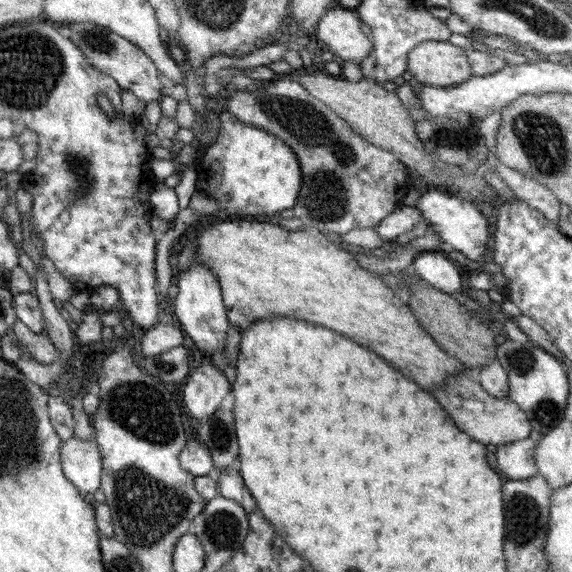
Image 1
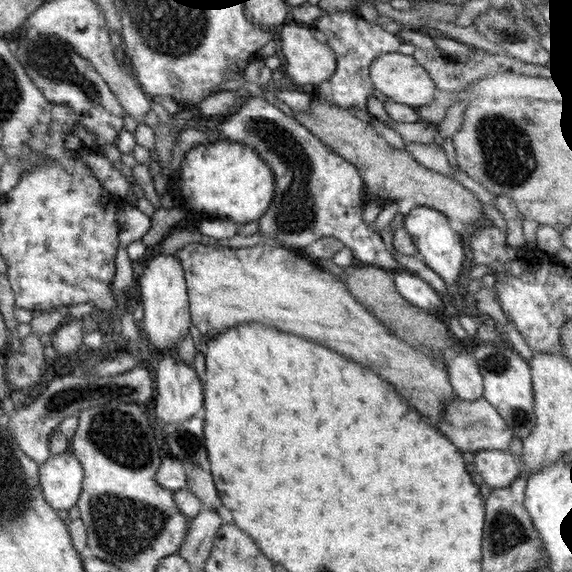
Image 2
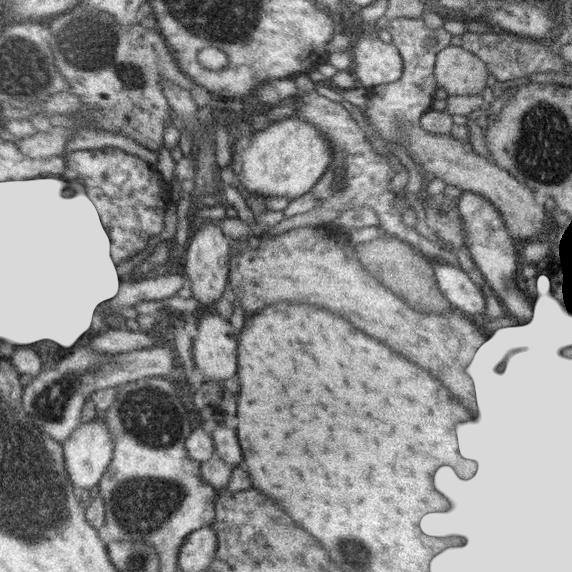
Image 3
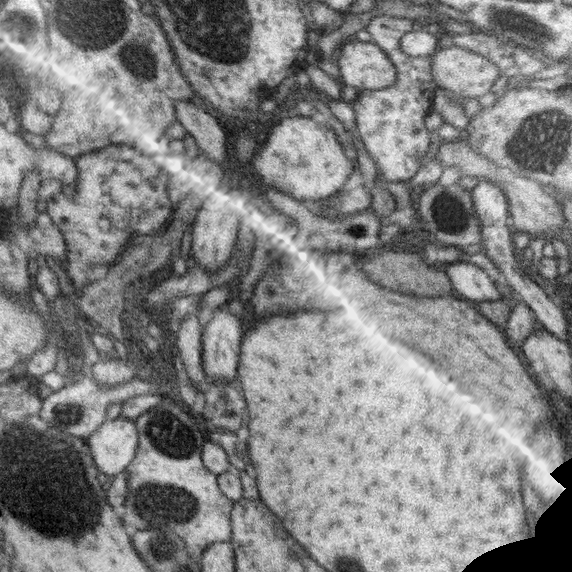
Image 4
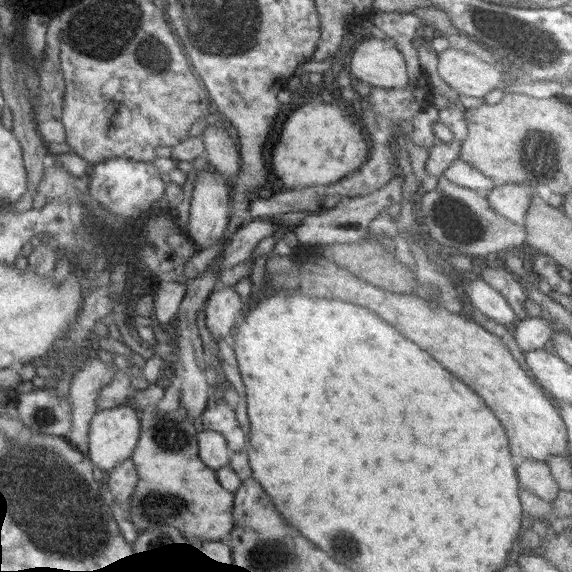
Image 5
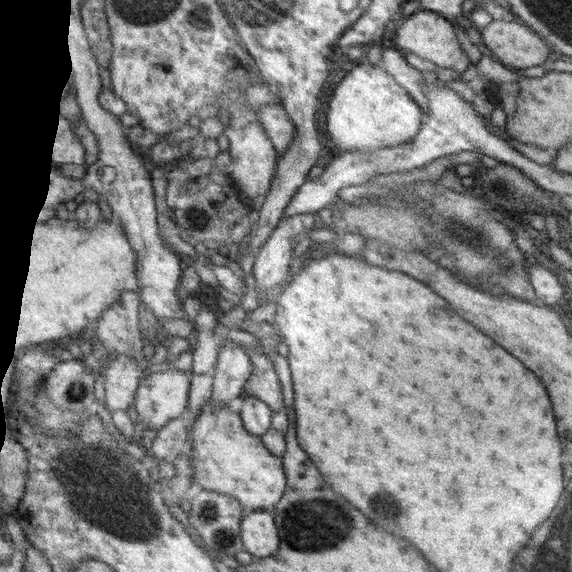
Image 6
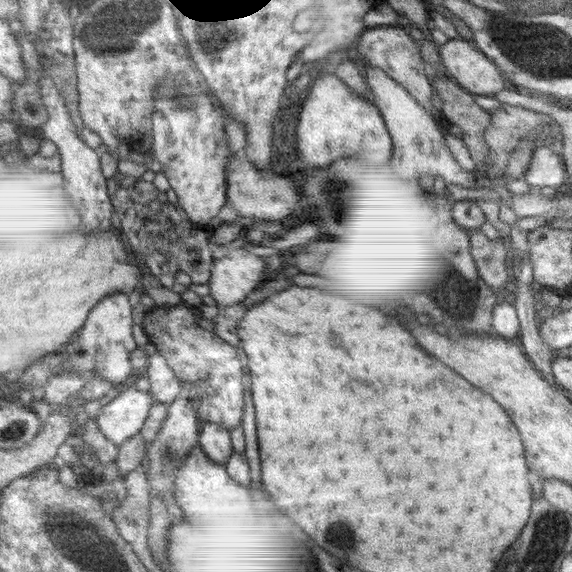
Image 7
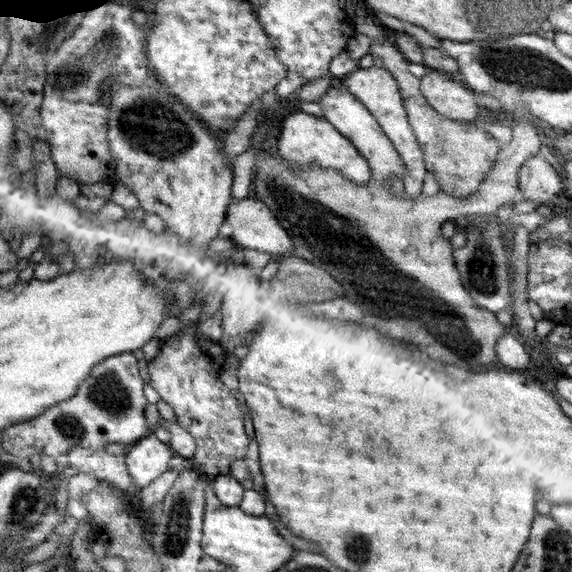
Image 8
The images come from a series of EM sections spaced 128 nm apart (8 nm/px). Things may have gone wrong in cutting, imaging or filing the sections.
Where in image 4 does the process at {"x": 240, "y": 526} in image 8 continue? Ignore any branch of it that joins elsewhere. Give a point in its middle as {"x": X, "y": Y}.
{"x": 171, "y": 490}

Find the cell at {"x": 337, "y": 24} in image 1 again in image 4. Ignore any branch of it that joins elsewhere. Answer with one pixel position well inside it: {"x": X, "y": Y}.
{"x": 361, "y": 65}

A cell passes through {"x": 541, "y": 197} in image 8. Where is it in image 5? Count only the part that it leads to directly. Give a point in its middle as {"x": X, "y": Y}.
{"x": 512, "y": 201}

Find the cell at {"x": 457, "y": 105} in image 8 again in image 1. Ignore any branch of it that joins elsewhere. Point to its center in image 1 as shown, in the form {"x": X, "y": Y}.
{"x": 432, "y": 64}

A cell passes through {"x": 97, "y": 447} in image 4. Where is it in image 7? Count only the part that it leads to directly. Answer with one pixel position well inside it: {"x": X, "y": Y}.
{"x": 121, "y": 421}

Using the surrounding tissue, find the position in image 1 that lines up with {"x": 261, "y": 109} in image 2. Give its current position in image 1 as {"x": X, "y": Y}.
{"x": 305, "y": 95}

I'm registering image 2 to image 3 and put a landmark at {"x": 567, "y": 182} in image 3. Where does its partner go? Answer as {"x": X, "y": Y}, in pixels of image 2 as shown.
{"x": 525, "y": 188}

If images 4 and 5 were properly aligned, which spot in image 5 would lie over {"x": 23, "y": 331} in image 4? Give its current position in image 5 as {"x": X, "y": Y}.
{"x": 8, "y": 325}

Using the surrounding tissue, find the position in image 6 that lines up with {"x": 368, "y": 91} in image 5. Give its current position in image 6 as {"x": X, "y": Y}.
{"x": 412, "y": 62}

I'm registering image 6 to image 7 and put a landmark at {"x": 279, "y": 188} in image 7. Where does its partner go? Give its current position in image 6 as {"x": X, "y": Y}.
{"x": 323, "y": 145}

